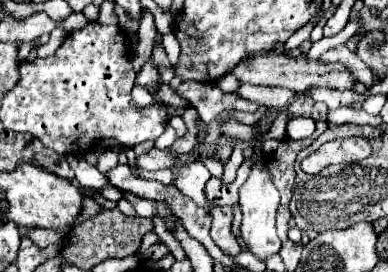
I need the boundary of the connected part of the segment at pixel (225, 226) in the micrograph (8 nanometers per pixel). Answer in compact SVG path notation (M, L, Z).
M220 206L212 212L212 230L210 230L212 240L216 242L218 248L222 248L230 256L238 256L240 244L236 242L236 236L232 234L232 208Z

